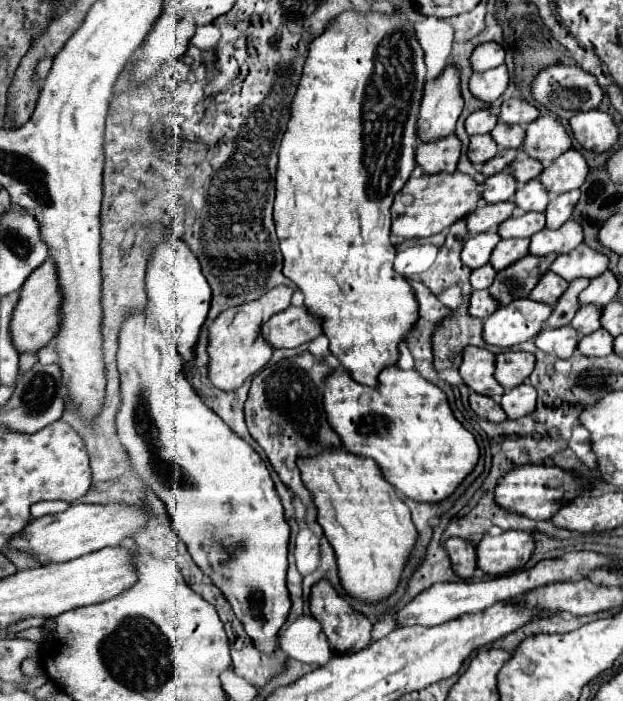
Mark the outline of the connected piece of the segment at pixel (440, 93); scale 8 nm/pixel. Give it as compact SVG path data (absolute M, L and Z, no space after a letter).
M447 66L443 74L425 86L417 120L417 138L435 142L455 132L455 122L463 110L459 92L459 70Z

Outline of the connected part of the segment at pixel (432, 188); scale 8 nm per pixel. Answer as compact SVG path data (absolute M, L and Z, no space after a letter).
M441 172L433 176L419 176L419 178L411 176L405 188L393 200L391 236L411 240L411 238L439 234L443 228L449 228L455 220L471 214L479 206L479 202L481 202L481 188L467 174Z

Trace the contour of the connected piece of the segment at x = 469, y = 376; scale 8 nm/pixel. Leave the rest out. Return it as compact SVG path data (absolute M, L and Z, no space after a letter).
M465 346L461 350L461 378L463 382L477 394L489 396L493 400L499 400L499 396L505 392L501 388L501 384L495 380L493 376L493 368L495 368L495 354L485 350L485 348L477 348L477 346Z

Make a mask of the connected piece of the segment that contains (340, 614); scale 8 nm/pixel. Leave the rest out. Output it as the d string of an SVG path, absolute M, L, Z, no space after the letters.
M319 580L317 584L311 586L311 596L309 596L309 608L311 608L311 614L319 620L323 632L327 634L329 638L329 646L333 652L353 652L353 650L361 650L361 648L367 648L367 644L371 642L371 622L369 618L355 610L349 602L347 596L341 596L329 580Z

